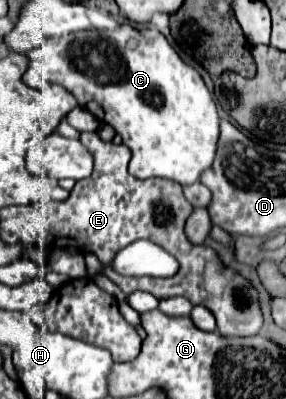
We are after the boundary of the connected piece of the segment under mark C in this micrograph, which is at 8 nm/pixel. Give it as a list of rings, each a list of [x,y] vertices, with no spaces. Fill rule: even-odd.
[[[121,24],[115,30],[79,30],[63,34],[53,44],[41,44],[27,52],[29,68],[23,74],[27,86],[35,86],[35,80],[47,80],[69,90],[81,108],[95,114],[99,120],[103,116],[105,124],[111,124],[115,132],[123,138],[123,144],[131,150],[129,174],[135,178],[173,178],[179,184],[197,182],[201,170],[207,170],[213,164],[217,134],[219,134],[219,114],[215,100],[211,98],[199,72],[185,64],[179,54],[169,46],[165,36],[149,28],[131,28]]]

